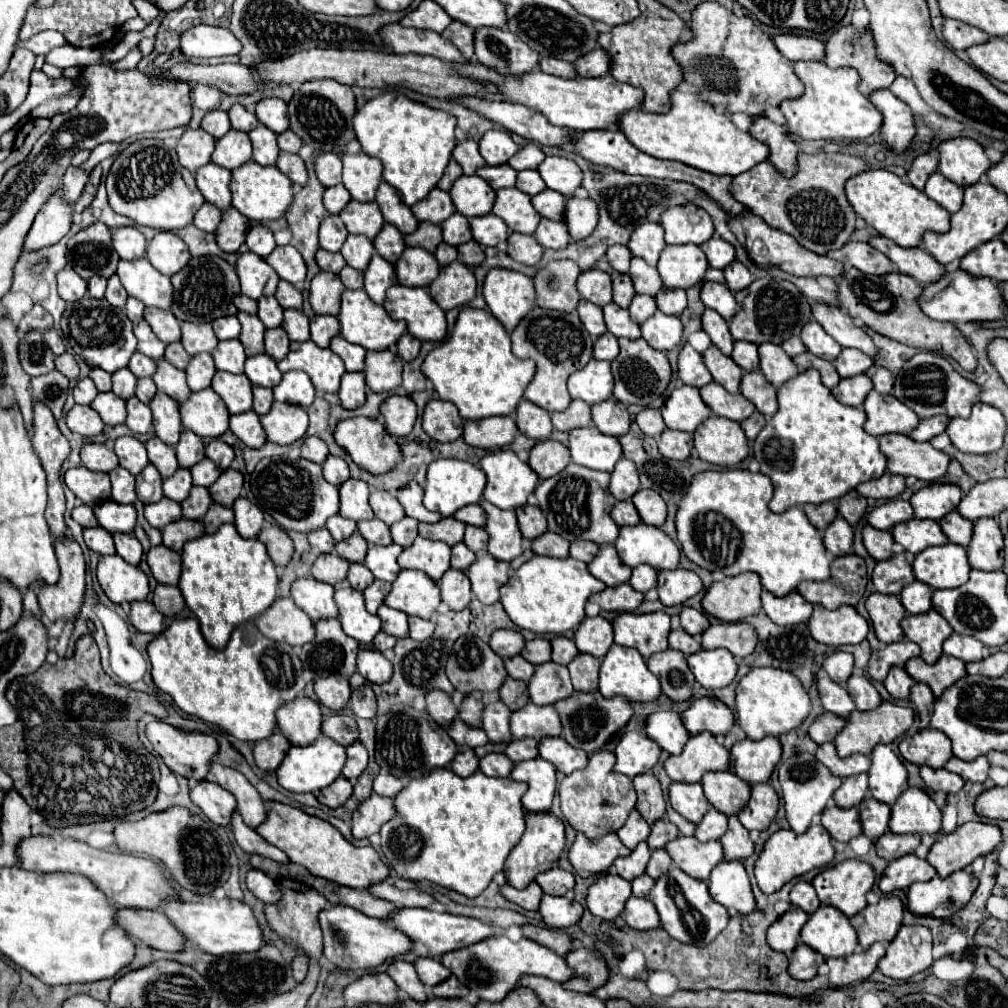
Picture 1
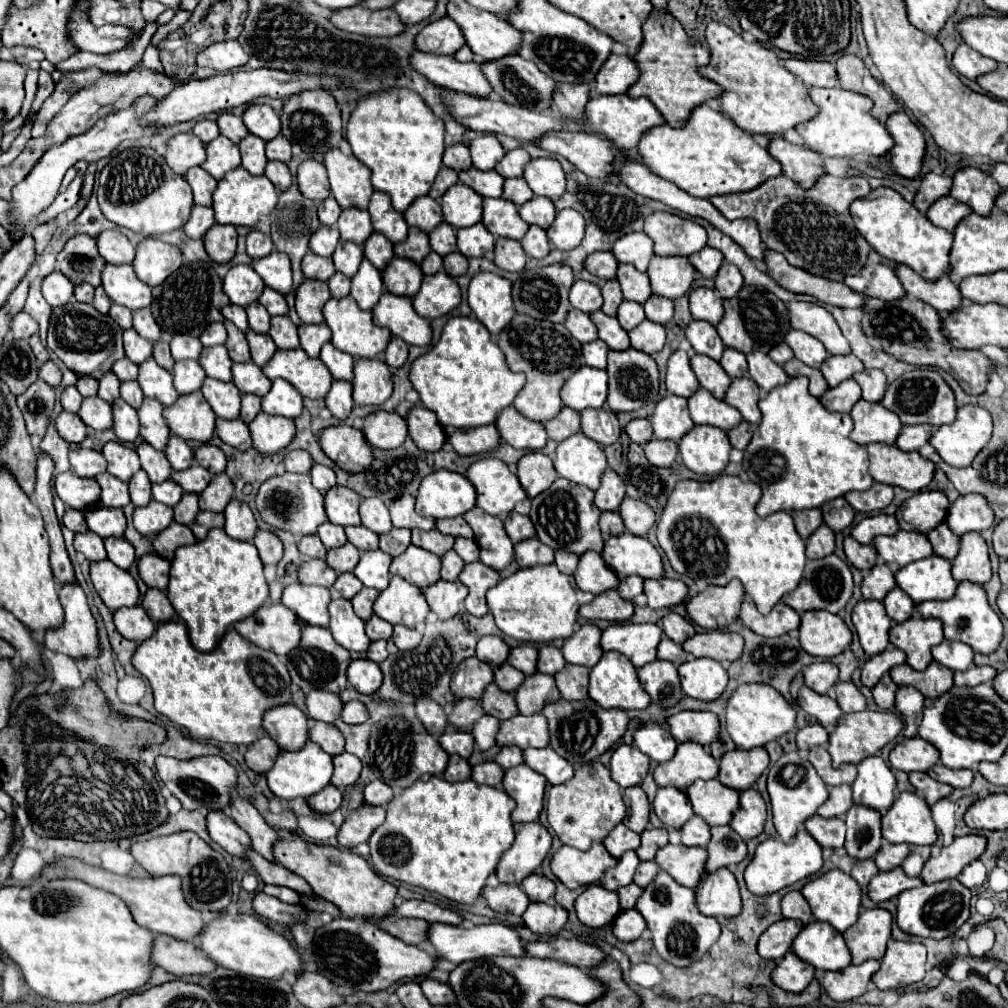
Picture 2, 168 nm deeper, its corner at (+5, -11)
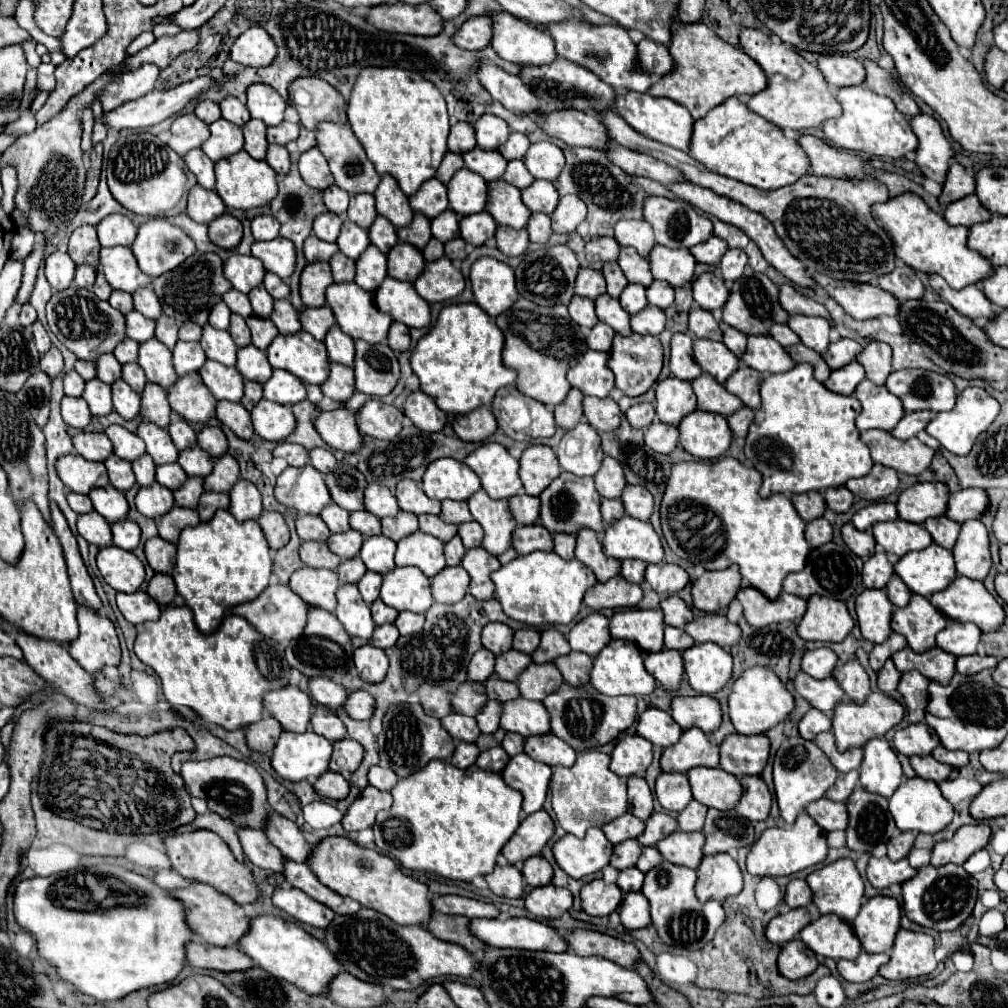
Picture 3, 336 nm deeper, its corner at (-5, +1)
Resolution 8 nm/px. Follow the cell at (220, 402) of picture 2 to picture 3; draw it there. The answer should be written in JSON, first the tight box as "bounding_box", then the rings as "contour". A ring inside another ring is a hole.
{"bounding_box":[198,361,244,401],"contour":[[[206,361],[206,365],[198,371],[212,391],[212,395],[222,401],[240,401],[244,391],[244,377],[236,367],[226,367],[218,361]]]}

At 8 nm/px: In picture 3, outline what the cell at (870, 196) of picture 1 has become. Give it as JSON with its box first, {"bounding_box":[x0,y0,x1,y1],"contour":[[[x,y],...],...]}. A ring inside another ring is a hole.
{"bounding_box":[872,191,992,289],"contour":[[[906,191],[896,197],[890,197],[886,203],[874,203],[872,215],[892,237],[896,257],[900,257],[906,265],[916,271],[938,273],[954,289],[972,285],[992,273],[992,265],[982,255],[966,247],[968,229],[962,225],[948,225],[942,215],[932,211],[916,193]]]}

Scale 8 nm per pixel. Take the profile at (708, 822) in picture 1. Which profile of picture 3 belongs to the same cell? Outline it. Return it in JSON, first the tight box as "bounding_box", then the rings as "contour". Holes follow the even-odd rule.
{"bounding_box":[678,801,706,831],"contour":[[[692,801],[684,811],[680,811],[678,815],[678,825],[682,831],[702,831],[702,823],[706,821],[706,805]]]}

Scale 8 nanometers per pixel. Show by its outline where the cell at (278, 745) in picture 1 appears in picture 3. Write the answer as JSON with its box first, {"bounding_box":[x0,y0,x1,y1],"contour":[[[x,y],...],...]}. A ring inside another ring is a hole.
{"bounding_box":[246,717,282,753],"contour":[[[264,717],[262,721],[248,725],[246,741],[250,749],[260,753],[270,753],[280,733],[282,733],[282,725],[274,717]]]}

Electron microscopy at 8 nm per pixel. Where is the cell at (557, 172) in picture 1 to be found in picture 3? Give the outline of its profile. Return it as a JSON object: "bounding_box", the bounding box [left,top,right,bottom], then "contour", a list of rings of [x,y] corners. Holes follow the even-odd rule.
{"bounding_box":[524,141,566,181],"contour":[[[540,141],[530,145],[524,163],[536,179],[556,181],[558,175],[562,173],[562,167],[566,165],[566,159],[562,155],[562,149],[556,143]]]}

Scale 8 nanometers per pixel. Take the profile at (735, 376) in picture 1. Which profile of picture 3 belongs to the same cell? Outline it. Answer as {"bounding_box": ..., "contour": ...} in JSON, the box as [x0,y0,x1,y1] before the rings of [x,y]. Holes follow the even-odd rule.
{"bounding_box":[694,341,738,383],"contour":[[[694,341],[694,359],[700,363],[700,367],[710,373],[714,379],[724,383],[736,369],[738,369],[738,357],[724,347],[724,343],[718,341]]]}

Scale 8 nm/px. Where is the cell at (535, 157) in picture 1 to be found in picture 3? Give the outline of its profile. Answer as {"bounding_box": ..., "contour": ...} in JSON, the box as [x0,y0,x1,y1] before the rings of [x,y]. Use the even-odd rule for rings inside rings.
{"bounding_box":[498,133,530,161],"contour":[[[512,133],[510,139],[508,139],[498,151],[500,151],[508,161],[512,161],[512,159],[524,159],[528,147],[530,147],[530,139],[528,139],[526,135],[522,135],[522,133]]]}

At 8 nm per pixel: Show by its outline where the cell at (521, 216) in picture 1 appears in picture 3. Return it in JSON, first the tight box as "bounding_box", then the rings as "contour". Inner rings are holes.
{"bounding_box":[486,179,532,229],"contour":[[[504,179],[488,183],[486,211],[496,219],[498,225],[508,225],[514,229],[524,229],[532,215],[520,199],[520,189]]]}

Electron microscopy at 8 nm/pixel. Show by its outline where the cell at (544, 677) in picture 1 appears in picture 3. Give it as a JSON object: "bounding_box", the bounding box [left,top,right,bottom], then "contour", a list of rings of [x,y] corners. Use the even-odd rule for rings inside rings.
{"bounding_box":[518,663,562,701],"contour":[[[532,663],[518,677],[518,687],[522,697],[532,701],[542,701],[552,689],[558,689],[560,685],[562,685],[562,675],[554,663],[544,663],[544,665]]]}

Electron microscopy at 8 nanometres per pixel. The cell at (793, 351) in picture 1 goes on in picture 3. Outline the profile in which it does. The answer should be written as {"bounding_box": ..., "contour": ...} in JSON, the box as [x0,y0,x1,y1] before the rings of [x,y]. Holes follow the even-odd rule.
{"bounding_box":[770,325,800,347],"contour":[[[774,325],[772,327],[772,333],[770,333],[782,347],[790,347],[790,345],[796,345],[800,339],[794,331],[790,331],[788,325]]]}

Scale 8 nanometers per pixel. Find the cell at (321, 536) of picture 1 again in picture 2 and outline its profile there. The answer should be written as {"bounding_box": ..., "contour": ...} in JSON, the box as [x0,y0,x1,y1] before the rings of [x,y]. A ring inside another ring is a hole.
{"bounding_box":[298,535,326,559],"contour":[[[304,535],[298,539],[298,551],[310,559],[310,557],[318,557],[318,559],[324,559],[326,555],[326,547],[322,545],[322,541],[316,537],[316,535]]]}

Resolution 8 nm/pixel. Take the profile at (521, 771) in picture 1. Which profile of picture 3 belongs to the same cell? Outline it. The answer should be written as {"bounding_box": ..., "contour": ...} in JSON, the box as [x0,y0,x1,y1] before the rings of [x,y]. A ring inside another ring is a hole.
{"bounding_box":[502,753,552,815],"contour":[[[520,753],[508,761],[502,777],[512,789],[524,795],[522,809],[528,815],[542,809],[548,793],[548,783],[552,777],[552,769],[546,763],[534,761],[526,753]]]}

